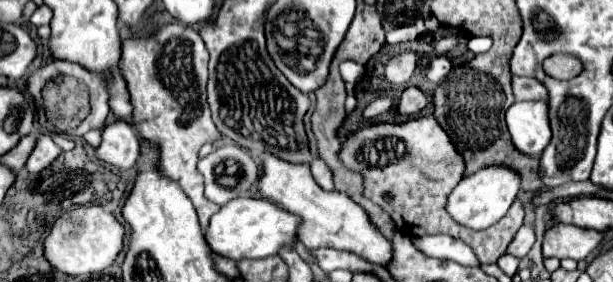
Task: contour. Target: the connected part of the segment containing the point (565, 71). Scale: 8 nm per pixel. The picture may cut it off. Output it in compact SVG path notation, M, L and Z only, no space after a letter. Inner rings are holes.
M555 54L545 60L545 70L553 74L553 78L569 80L581 72L581 62L569 54Z

